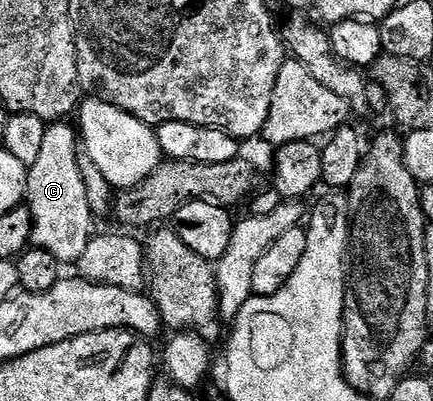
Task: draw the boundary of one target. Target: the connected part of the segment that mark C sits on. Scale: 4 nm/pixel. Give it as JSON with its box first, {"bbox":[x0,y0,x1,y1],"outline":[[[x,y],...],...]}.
{"bbox":[27,121,95,265],"outline":[[[57,121],[52,125],[46,126],[43,145],[39,152],[39,158],[35,165],[29,167],[29,189],[27,192],[27,206],[32,223],[32,246],[43,249],[56,257],[58,263],[62,265],[76,264],[77,259],[87,249],[89,240],[95,234],[93,222],[95,216],[91,205],[87,201],[87,191],[83,185],[81,170],[77,165],[77,156],[79,154],[79,135],[76,130],[68,127],[68,122]]]}

